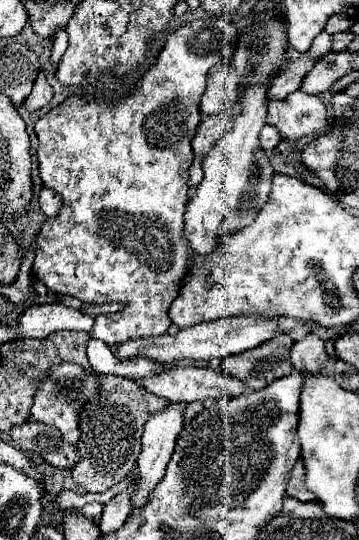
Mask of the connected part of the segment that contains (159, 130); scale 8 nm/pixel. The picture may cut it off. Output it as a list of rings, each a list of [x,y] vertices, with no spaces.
[[[207,17],[207,19],[195,19],[179,29],[175,29],[173,33],[169,33],[165,37],[165,45],[159,51],[155,63],[151,65],[149,71],[143,73],[143,77],[139,79],[139,83],[135,85],[135,91],[129,93],[127,97],[121,97],[119,101],[105,101],[105,99],[91,99],[87,95],[69,95],[61,105],[53,107],[47,115],[39,117],[35,121],[35,133],[39,137],[39,149],[37,149],[37,157],[39,157],[39,169],[41,169],[41,179],[45,183],[45,187],[53,189],[61,201],[63,207],[59,211],[57,217],[47,219],[37,235],[37,251],[35,251],[35,261],[33,261],[33,273],[39,281],[43,281],[53,293],[59,295],[71,295],[81,299],[83,303],[123,303],[125,309],[111,313],[111,315],[97,315],[95,317],[95,325],[89,331],[91,339],[101,339],[107,345],[117,345],[117,343],[125,343],[129,339],[139,339],[139,337],[155,337],[155,335],[163,335],[169,329],[169,307],[173,303],[173,299],[179,293],[179,281],[181,277],[187,273],[187,261],[189,261],[189,247],[181,235],[183,231],[183,215],[185,215],[185,207],[189,201],[187,195],[187,177],[189,177],[189,167],[193,163],[193,151],[191,151],[191,141],[195,131],[191,131],[191,121],[199,121],[199,99],[205,93],[207,87],[207,71],[219,63],[221,59],[225,59],[233,47],[227,45],[237,45],[237,33],[235,29],[225,21],[225,19],[217,19],[217,17]]]

